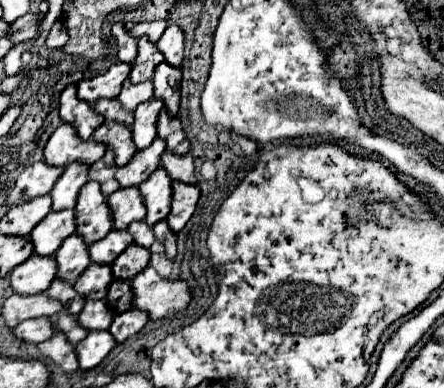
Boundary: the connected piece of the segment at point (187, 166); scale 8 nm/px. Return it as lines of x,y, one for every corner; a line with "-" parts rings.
165,151
161,163
169,171
171,179
185,181
185,183
191,183
191,185
197,183
197,179
195,179
195,163
193,163
193,157
189,153
187,155
175,155
171,151

